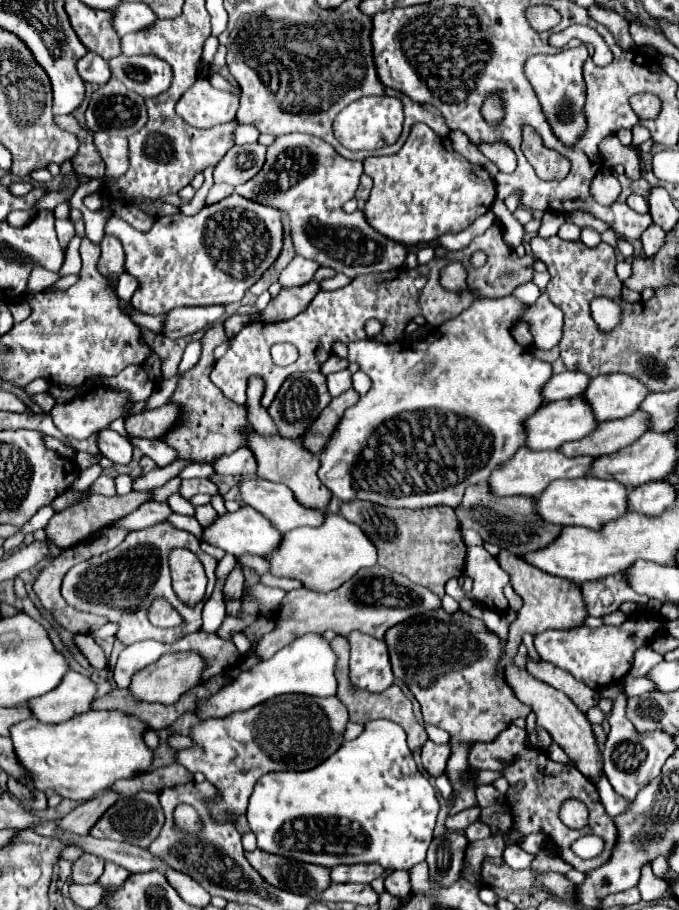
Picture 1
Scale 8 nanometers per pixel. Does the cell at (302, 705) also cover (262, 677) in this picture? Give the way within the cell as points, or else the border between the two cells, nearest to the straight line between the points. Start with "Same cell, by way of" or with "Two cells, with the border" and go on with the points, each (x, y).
Two cells, with the border (201, 721), (212, 718), (224, 718), (224, 716), (232, 715), (234, 712), (249, 710), (281, 695), (317, 697), (336, 695)

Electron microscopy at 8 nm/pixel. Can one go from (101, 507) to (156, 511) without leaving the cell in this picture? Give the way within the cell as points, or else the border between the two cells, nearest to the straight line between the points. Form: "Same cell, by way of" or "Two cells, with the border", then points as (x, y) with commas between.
Two cells, with the border (114, 525), (114, 522), (131, 514), (138, 506), (152, 499)

